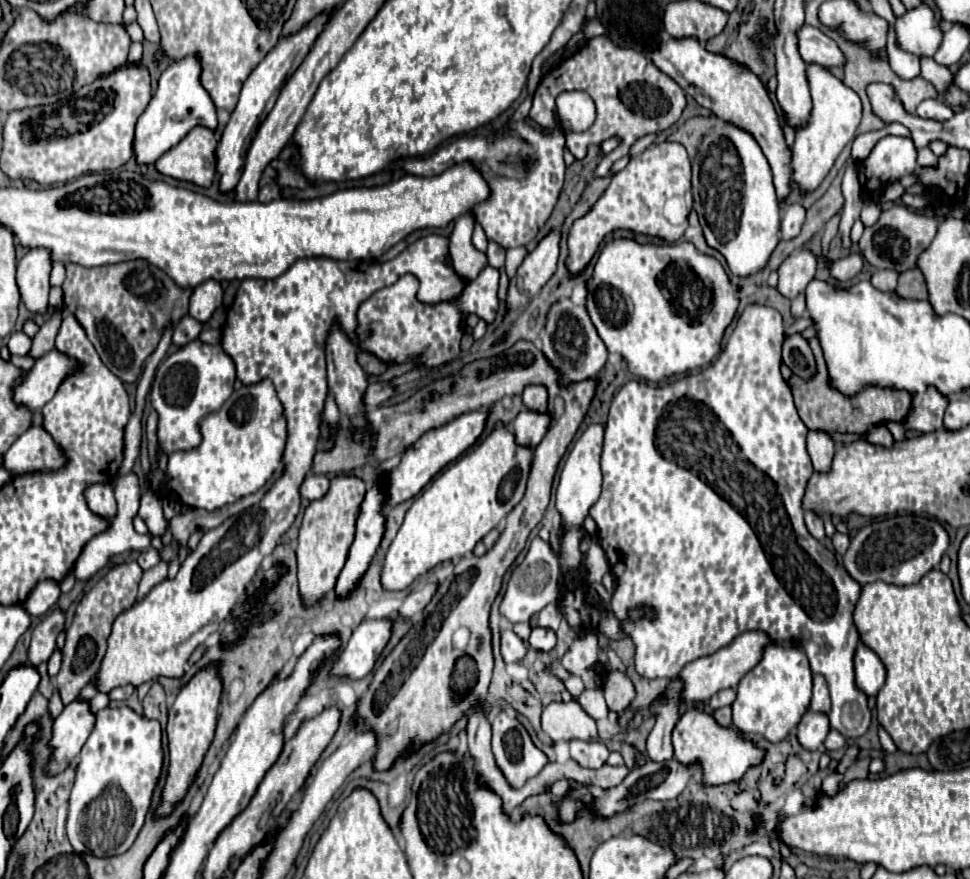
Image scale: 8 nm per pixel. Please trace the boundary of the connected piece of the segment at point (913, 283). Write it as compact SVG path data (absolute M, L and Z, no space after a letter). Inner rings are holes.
M906 270L904 274L900 274L896 294L900 298L908 298L908 300L926 300L928 290L926 290L926 282L924 282L922 272L920 270Z

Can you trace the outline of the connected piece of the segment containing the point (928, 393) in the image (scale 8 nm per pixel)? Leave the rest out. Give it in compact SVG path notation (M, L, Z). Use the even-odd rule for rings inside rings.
M928 386L928 390L912 392L912 410L908 410L904 428L914 432L940 430L944 424L946 406L948 398L944 398L944 394L940 394L934 386Z

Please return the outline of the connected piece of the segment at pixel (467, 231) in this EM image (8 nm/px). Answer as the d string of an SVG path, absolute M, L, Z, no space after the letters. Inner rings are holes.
M464 214L455 221L450 234L450 256L454 262L454 270L466 280L474 280L482 264L482 252L478 252L470 240L472 228L474 228L474 216Z

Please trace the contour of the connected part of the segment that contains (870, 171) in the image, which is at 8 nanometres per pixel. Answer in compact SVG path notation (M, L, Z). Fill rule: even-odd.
M884 136L862 162L862 166L866 170L866 188L872 196L876 196L886 182L914 172L916 148L910 138Z

